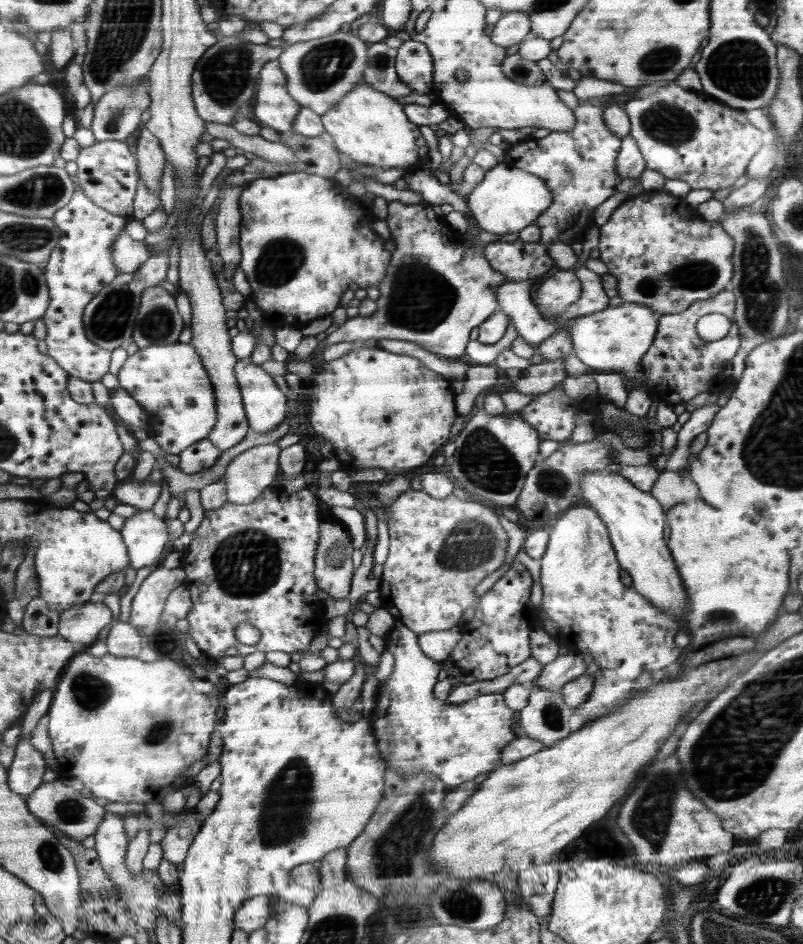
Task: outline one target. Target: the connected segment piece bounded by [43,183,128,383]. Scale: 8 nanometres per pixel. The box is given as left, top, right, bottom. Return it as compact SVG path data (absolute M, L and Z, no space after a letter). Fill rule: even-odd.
M79 183L73 199L56 214L55 220L62 231L62 240L54 249L45 267L52 295L51 307L43 318L49 326L49 335L46 340L48 353L56 358L56 361L63 365L64 368L68 369L72 377L81 378L91 383L98 382L106 374L110 374L113 352L102 348L88 336L87 328L85 327L85 312L88 305L122 274L119 271L119 265L115 263L114 252L115 244L118 242L118 238L122 236L128 220L124 216L116 215L96 205L96 202L87 195L85 190L79 186Z

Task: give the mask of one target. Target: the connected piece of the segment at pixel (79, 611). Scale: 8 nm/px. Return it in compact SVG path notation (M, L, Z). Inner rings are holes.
M101 598L90 603L76 605L61 614L59 634L74 642L98 641L102 630L114 622L114 610Z

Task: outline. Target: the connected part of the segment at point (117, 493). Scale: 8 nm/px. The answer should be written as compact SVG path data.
M131 478L120 483L112 495L120 503L132 505L138 510L149 511L156 506L156 502L162 496L162 490L164 490L162 483L163 481L152 483L150 479L139 482Z

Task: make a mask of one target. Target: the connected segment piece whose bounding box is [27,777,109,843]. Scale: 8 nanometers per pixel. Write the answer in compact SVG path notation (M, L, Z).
M63 777L49 783L44 783L31 795L27 796L29 808L36 816L44 820L49 826L62 830L67 835L78 839L81 843L88 836L96 836L99 828L106 820L109 813L106 808L96 802L93 797L84 796L81 791L67 786L63 782Z

